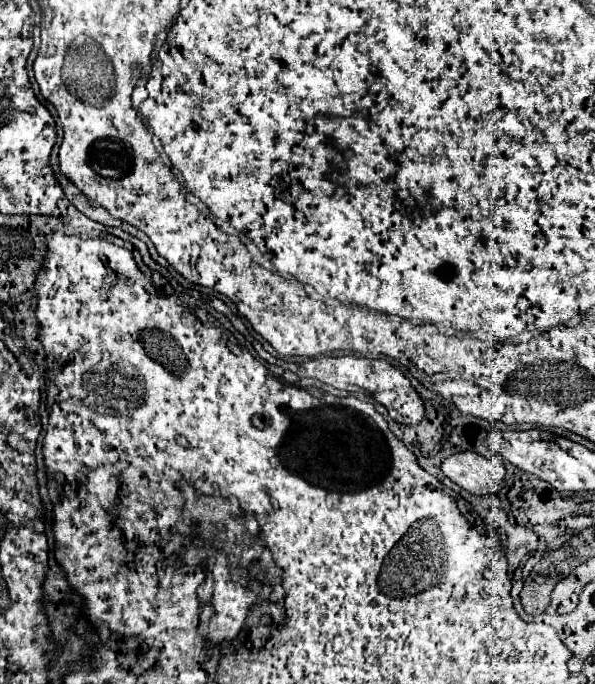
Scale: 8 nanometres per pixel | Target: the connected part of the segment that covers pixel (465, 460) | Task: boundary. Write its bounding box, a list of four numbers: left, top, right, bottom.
[441,450,505,496]

